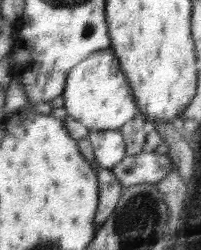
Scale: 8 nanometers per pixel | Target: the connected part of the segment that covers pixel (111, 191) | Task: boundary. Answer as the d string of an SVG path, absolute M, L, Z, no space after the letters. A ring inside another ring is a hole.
M98 169L98 178L100 194L95 223L101 226L114 213L123 189L120 180L111 169Z

